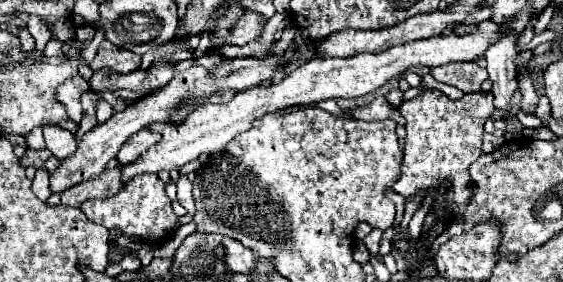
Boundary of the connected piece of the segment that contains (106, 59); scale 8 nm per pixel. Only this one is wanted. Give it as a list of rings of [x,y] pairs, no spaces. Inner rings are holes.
[[[127,49],[103,52],[100,50],[96,58],[89,63],[93,72],[102,68],[110,68],[119,74],[128,74],[138,69],[141,56]]]

